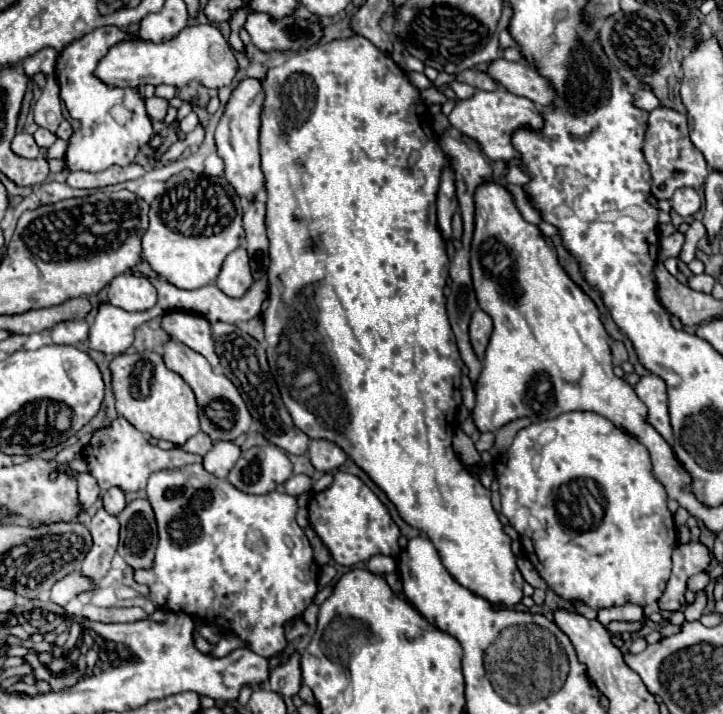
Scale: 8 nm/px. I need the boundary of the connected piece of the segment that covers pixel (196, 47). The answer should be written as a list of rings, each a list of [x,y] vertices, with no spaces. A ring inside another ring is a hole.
[[[192,25],[182,29],[176,41],[144,43],[134,39],[114,45],[100,61],[96,75],[108,85],[116,87],[144,87],[148,83],[152,85],[168,83],[174,87],[186,87],[192,81],[196,81],[204,87],[222,89],[232,83],[236,69],[238,69],[236,57],[224,35],[214,25]]]

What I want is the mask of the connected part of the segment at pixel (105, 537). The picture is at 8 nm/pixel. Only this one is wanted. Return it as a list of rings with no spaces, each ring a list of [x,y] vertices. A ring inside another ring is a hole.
[[[100,509],[90,519],[88,529],[94,537],[94,545],[80,567],[80,575],[88,577],[96,583],[96,581],[104,579],[104,575],[110,569],[110,561],[112,561],[116,547],[118,547],[120,523],[114,515],[108,515],[104,509]]]

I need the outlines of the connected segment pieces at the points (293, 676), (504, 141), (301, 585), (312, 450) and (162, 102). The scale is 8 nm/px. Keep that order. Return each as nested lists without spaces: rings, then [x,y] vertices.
[[[294,651],[286,663],[272,669],[268,685],[272,691],[276,691],[282,697],[298,695],[298,691],[302,687],[302,669],[300,669],[300,653],[298,651]]]
[[[498,87],[496,91],[476,91],[472,99],[458,101],[448,119],[452,127],[456,127],[460,133],[476,139],[482,147],[482,153],[490,161],[510,161],[520,157],[520,153],[512,145],[512,135],[516,129],[528,127],[532,131],[540,131],[544,127],[542,109],[526,97],[516,97],[514,93],[508,93],[504,87]]]
[[[184,465],[180,469],[166,469],[166,471],[158,471],[152,473],[148,479],[148,501],[154,509],[156,515],[156,525],[158,525],[158,545],[156,545],[156,555],[154,555],[154,565],[150,569],[134,569],[134,579],[136,583],[148,585],[150,589],[150,599],[152,603],[162,609],[162,611],[182,611],[188,613],[190,617],[196,617],[200,621],[208,621],[212,625],[216,625],[218,629],[230,631],[232,635],[240,637],[246,643],[246,649],[262,655],[262,657],[274,657],[278,653],[284,651],[286,647],[286,635],[284,635],[284,627],[302,617],[302,613],[306,611],[306,607],[312,603],[312,597],[318,591],[318,565],[314,563],[312,557],[312,547],[308,537],[304,535],[304,531],[300,529],[300,525],[296,523],[296,497],[290,497],[286,493],[280,491],[272,491],[268,495],[260,495],[260,497],[252,497],[246,493],[240,493],[236,487],[232,487],[228,481],[224,479],[216,479],[210,473],[204,471],[202,465]]]
[[[322,439],[310,441],[308,457],[310,457],[310,463],[314,465],[314,469],[322,471],[322,473],[334,471],[346,461],[346,455],[340,447],[336,447],[330,441],[322,441]]]
[[[150,97],[150,99],[146,99],[146,109],[148,109],[148,115],[154,121],[164,121],[169,109],[169,100],[160,97]]]

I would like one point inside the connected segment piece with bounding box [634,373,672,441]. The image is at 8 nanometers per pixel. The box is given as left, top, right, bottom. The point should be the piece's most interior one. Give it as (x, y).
(651, 389)

